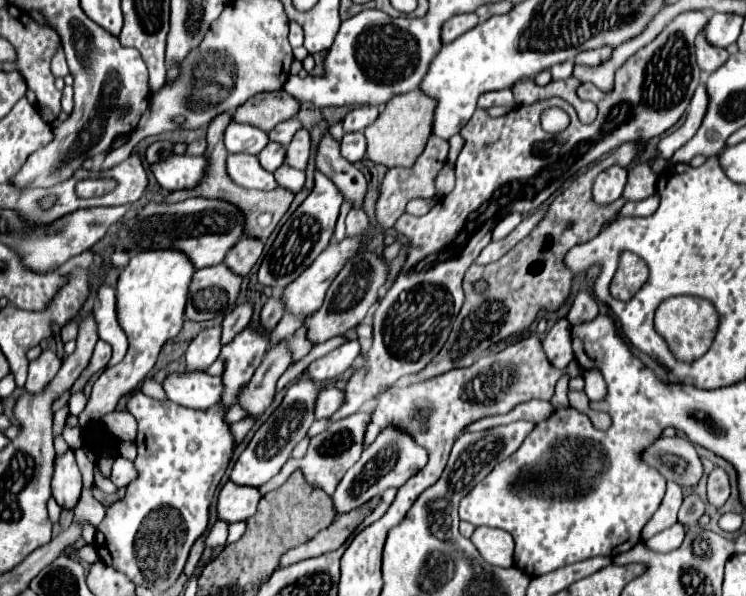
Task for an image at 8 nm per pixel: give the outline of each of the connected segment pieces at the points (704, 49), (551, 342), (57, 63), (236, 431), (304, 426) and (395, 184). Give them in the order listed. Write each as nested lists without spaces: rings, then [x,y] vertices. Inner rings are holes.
[[[702,29],[698,33],[698,37],[696,37],[696,59],[698,59],[698,67],[704,73],[712,73],[714,69],[718,69],[720,65],[726,63],[726,57],[728,57],[728,51],[720,49],[720,47],[714,47],[706,39],[706,33]]]
[[[558,319],[550,331],[542,337],[542,345],[544,351],[550,359],[552,365],[556,367],[566,367],[574,355],[572,355],[572,347],[570,347],[570,325],[568,319]]]
[[[58,49],[58,53],[52,59],[52,75],[54,77],[66,77],[68,75],[68,65],[66,65],[62,49]]]
[[[242,419],[242,421],[234,423],[234,425],[230,425],[230,431],[232,431],[232,435],[234,435],[234,443],[236,443],[236,445],[246,437],[246,433],[250,431],[252,425],[254,425],[254,419]]]
[[[306,371],[300,375],[300,379],[296,379],[296,383],[292,383],[282,399],[282,403],[276,407],[276,411],[264,421],[264,425],[254,433],[252,441],[248,443],[248,447],[240,453],[236,465],[232,467],[230,479],[236,481],[238,485],[252,485],[252,487],[260,487],[264,485],[268,479],[272,479],[282,465],[290,459],[292,449],[306,437],[310,425],[316,421],[314,417],[314,409],[316,409],[316,399],[320,393],[320,385],[314,383],[310,377],[306,377]],[[302,405],[304,413],[302,415],[294,415],[296,409]]]
[[[432,135],[426,149],[424,149],[424,153],[418,157],[414,167],[410,167],[410,169],[392,167],[392,169],[388,169],[388,173],[386,173],[384,181],[382,181],[378,203],[376,203],[376,217],[378,217],[378,223],[382,227],[392,227],[406,213],[406,203],[410,199],[432,199],[436,195],[434,181],[436,181],[436,175],[440,173],[440,169],[446,163],[448,149],[450,149],[448,141]]]

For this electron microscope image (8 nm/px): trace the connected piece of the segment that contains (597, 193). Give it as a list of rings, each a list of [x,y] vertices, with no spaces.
[[[612,165],[606,171],[602,171],[594,181],[594,201],[600,201],[604,205],[618,199],[624,191],[626,177],[628,177],[628,169],[620,165]]]

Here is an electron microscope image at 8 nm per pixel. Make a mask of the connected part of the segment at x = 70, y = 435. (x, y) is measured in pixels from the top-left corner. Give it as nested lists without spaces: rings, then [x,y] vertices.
[[[64,425],[64,431],[62,431],[62,435],[64,435],[64,439],[66,439],[66,443],[68,443],[68,447],[74,451],[74,449],[78,449],[80,445],[82,445],[82,441],[84,441],[84,435],[82,435],[82,429],[80,427],[72,427],[72,425]]]

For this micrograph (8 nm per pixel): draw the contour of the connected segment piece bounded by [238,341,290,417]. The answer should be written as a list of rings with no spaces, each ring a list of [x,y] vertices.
[[[282,341],[266,353],[250,383],[246,383],[238,393],[238,405],[246,409],[246,417],[260,417],[270,407],[276,393],[276,381],[288,365],[290,357],[286,357],[286,343]]]

